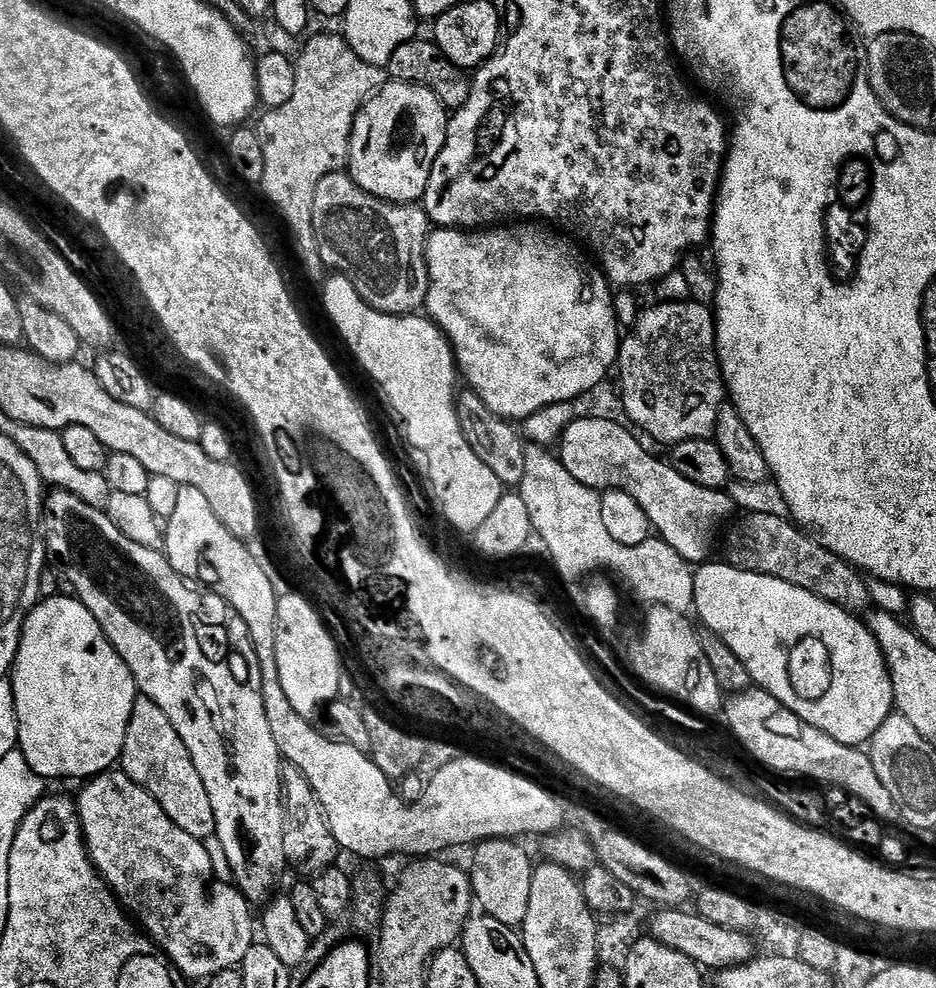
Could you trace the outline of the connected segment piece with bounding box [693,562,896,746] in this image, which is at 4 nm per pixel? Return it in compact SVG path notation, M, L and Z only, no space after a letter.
M721 562L721 564L712 563L701 563L694 572L693 602L695 614L700 615L701 621L699 620L699 623L705 629L720 636L722 642L742 660L749 674L752 675L753 685L763 688L771 696L778 698L778 702L782 702L791 712L798 714L798 718L802 718L810 726L814 726L818 730L830 734L830 738L834 738L843 744L853 746L867 745L878 730L878 726L882 726L882 722L886 722L886 718L893 715L896 702L894 686L892 685L892 674L888 671L888 663L885 662L882 650L878 646L874 634L868 629L867 623L844 608L824 601L822 598L816 597L814 594L800 589L798 586L791 585L790 582L780 581L778 578L770 576L763 576L760 573L747 572L746 570L735 568L734 565L730 565L727 562Z

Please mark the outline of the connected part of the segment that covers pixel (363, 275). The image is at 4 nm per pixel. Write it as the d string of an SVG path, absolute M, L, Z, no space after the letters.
M335 172L327 176L318 186L316 198L314 200L314 230L318 238L320 247L320 257L325 269L335 270L339 275L344 276L358 290L361 298L374 310L385 312L388 316L406 316L416 314L427 305L428 302L428 238L430 235L430 221L427 211L416 204L390 204L387 200L379 200L377 196L366 194L362 186L358 186L352 181L351 175Z

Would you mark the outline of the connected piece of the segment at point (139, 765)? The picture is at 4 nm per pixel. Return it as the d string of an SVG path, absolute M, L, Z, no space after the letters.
M137 695L118 764L134 783L156 799L162 810L166 810L174 826L186 830L186 834L195 840L208 842L215 837L216 823L210 794L206 794L206 786L202 786L202 778L198 778L198 769L194 767L194 758L190 758L190 750L186 750L186 742L178 738L178 730L174 730L158 702Z

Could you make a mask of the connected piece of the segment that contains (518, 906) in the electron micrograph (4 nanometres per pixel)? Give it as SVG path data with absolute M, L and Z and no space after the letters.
M508 838L481 841L476 847L476 864L472 877L472 894L477 905L498 922L513 926L523 925L530 906L530 882L534 862L515 841Z

